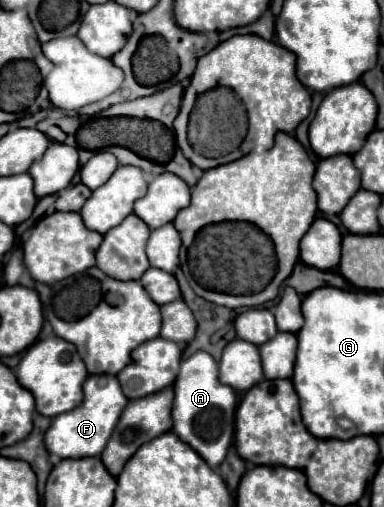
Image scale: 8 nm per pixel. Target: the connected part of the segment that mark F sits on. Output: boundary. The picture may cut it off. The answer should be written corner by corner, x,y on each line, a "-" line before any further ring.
89,376
83,384
83,404
71,412
59,414
53,418
49,430
45,432
45,446
51,454
59,458
83,458
99,456
125,408
129,398
123,394
123,388
117,376

